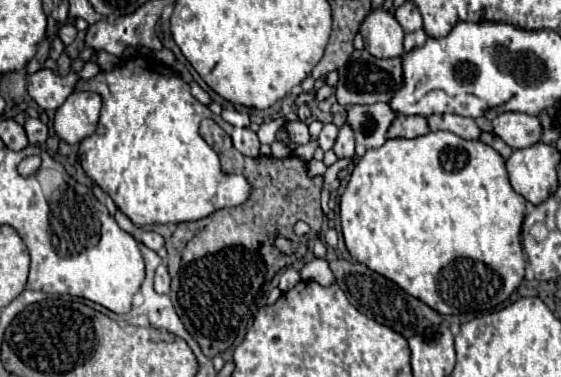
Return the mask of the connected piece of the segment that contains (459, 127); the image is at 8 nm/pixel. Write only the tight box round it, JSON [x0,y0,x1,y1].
[428,114,480,140]

